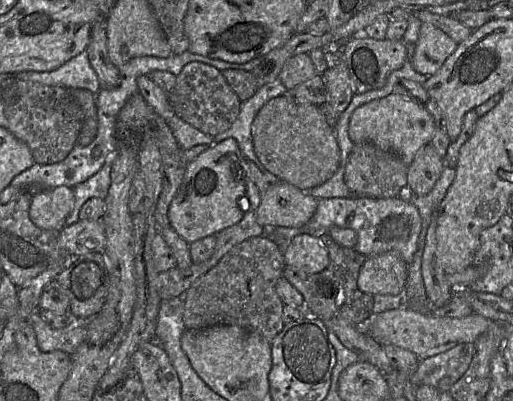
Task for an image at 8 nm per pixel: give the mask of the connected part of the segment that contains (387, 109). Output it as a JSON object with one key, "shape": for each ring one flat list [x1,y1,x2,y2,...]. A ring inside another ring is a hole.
{"shape":[[391,93,356,108,349,120,348,135,355,143,372,143,383,151,392,152,409,166,417,151,430,144,435,122,424,103,413,96]]}

